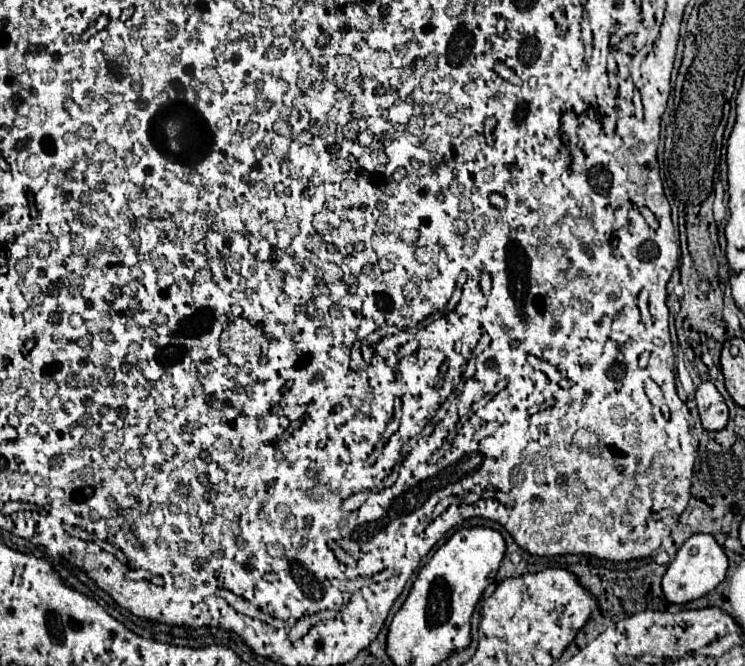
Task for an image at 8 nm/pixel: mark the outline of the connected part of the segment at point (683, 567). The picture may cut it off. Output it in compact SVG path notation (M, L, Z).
M695 533L691 535L683 547L677 551L675 559L671 561L667 573L663 575L663 595L669 603L689 603L693 599L703 597L711 589L715 589L727 573L727 555L717 545L713 535L707 533Z

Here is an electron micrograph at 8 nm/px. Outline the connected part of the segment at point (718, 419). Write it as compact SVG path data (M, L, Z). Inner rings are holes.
M705 381L697 387L695 401L697 401L697 407L699 407L703 427L707 431L719 431L727 425L729 411L727 411L725 399L711 381Z

